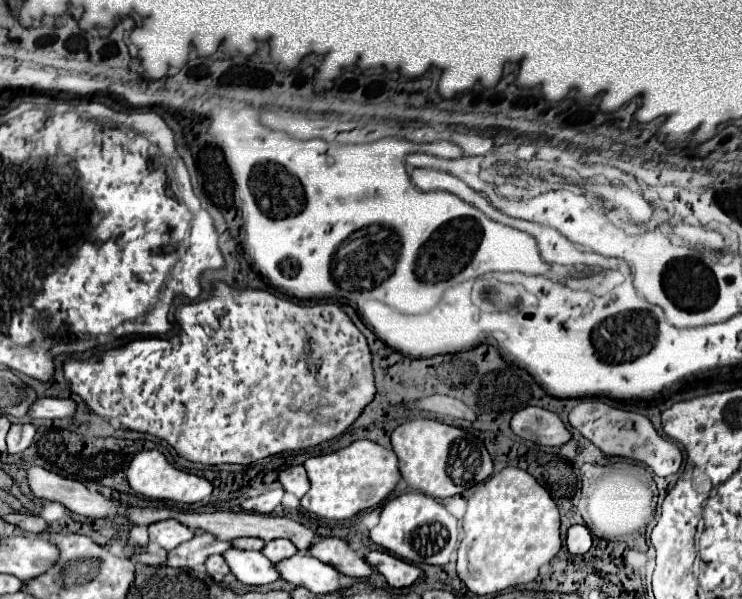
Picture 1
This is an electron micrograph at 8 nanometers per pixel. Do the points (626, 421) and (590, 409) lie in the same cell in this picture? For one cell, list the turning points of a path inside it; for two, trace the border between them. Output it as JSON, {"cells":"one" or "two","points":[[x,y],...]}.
{"cells":"one","points":[[608,415]]}

